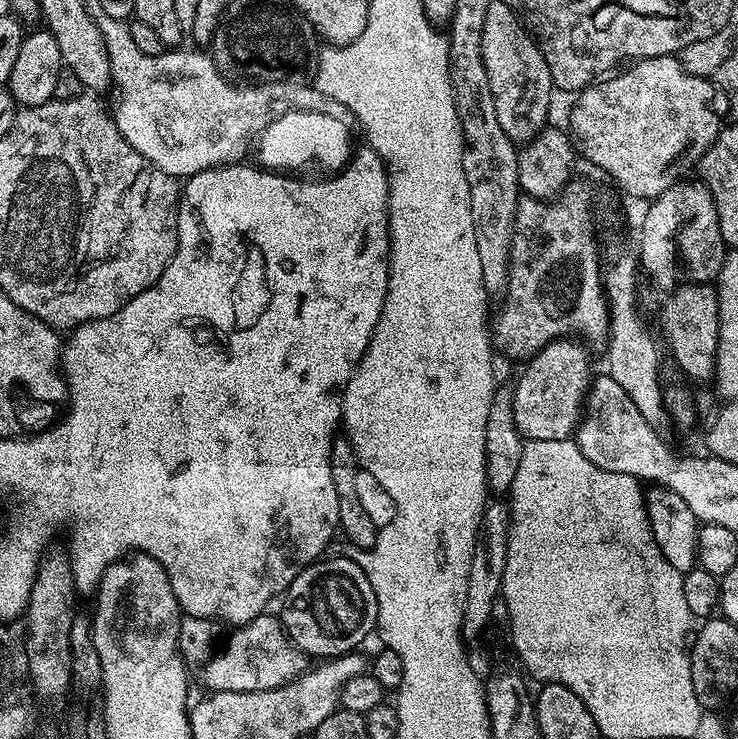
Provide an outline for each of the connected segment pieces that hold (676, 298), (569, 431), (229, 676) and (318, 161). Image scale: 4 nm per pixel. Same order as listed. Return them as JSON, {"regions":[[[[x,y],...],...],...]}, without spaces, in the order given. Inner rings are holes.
{"regions":[[[[711,283],[707,284],[682,284],[678,288],[671,289],[670,294],[664,300],[664,309],[660,312],[660,328],[664,331],[664,340],[676,359],[676,364],[692,380],[713,379],[716,370],[716,351],[718,350],[718,338],[720,337],[720,311],[718,310],[718,298],[716,288]]],[[[576,338],[555,340],[523,365],[524,373],[512,392],[512,405],[516,428],[525,441],[554,442],[569,439],[575,433],[590,387],[588,352],[583,346]]],[[[261,614],[249,624],[233,627],[228,641],[203,665],[204,684],[218,692],[265,692],[289,684],[303,676],[310,667],[309,657],[288,638],[275,615]]],[[[291,111],[275,119],[263,129],[256,140],[259,165],[276,172],[294,170],[320,170],[322,174],[335,174],[352,157],[350,132],[344,120],[318,111]]]]}

